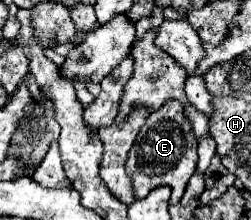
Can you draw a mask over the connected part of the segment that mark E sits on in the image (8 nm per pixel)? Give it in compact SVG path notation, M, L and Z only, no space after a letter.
M169 100L159 110L151 112L143 128L129 150L125 170L133 180L135 198L147 196L157 186L171 188L169 204L177 204L185 192L189 178L197 168L197 138L191 134L191 124L183 116L183 106L177 100Z

